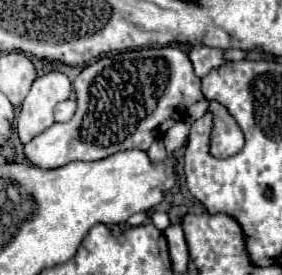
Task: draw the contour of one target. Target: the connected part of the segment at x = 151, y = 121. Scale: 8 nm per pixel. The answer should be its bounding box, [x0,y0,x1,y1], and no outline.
[25,45,207,169]

